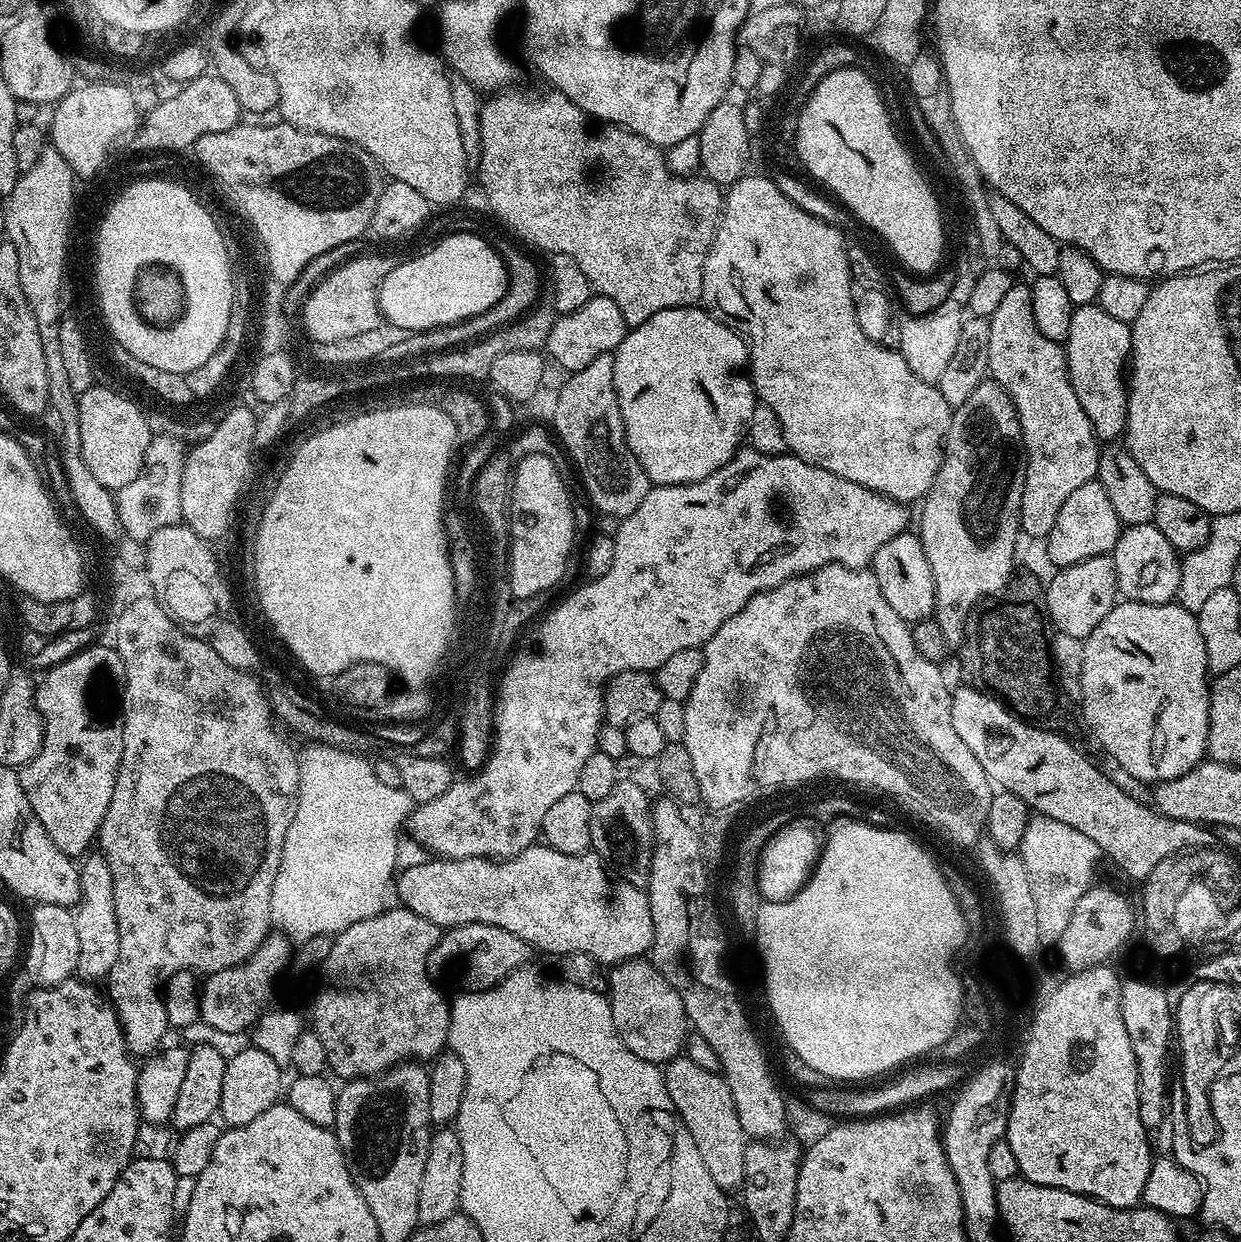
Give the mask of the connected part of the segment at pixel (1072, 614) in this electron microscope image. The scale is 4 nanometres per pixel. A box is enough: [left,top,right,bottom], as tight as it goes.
[1044,555,1118,640]

